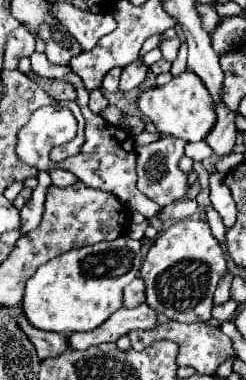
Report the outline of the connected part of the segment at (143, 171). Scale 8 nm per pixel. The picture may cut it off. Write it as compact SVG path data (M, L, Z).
M162 137L154 143L148 143L144 147L136 147L136 171L138 171L138 189L152 199L158 205L170 205L174 201L180 201L186 197L188 181L186 175L180 171L178 161L184 157L184 145L186 141L180 141L176 137Z

